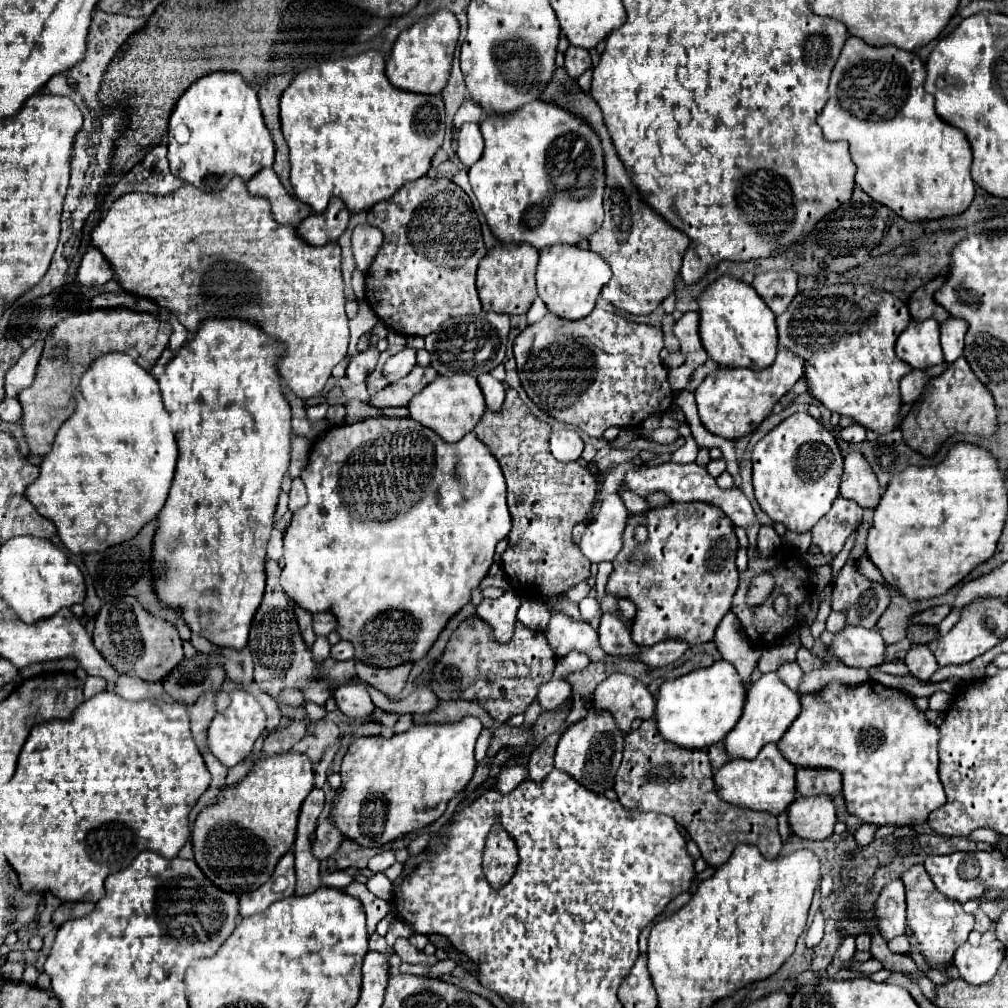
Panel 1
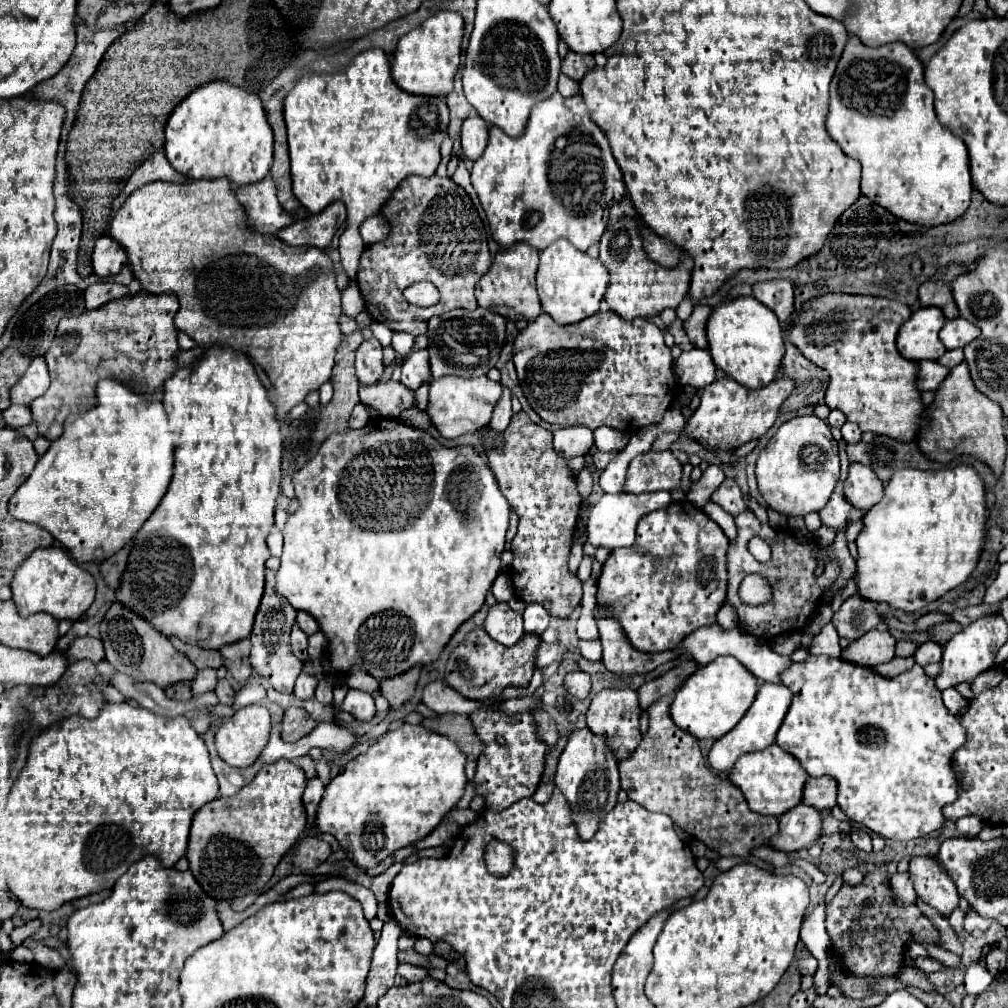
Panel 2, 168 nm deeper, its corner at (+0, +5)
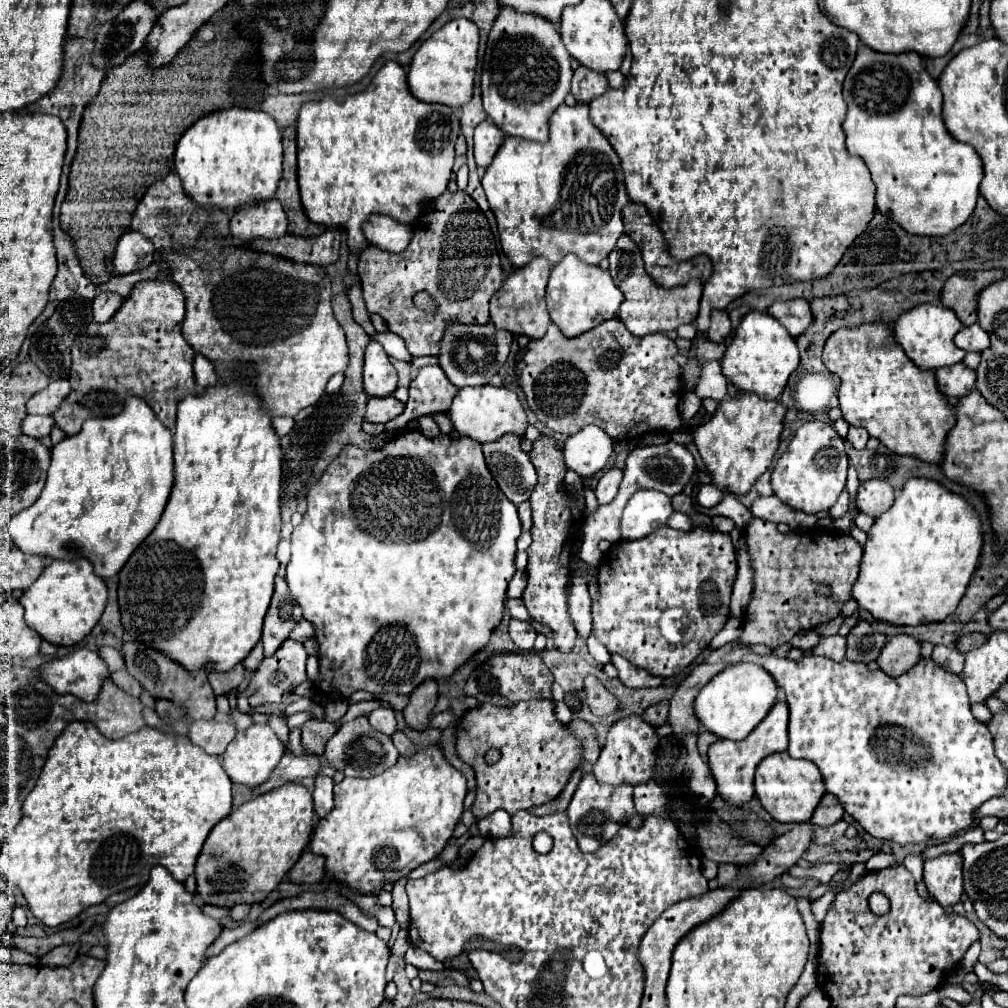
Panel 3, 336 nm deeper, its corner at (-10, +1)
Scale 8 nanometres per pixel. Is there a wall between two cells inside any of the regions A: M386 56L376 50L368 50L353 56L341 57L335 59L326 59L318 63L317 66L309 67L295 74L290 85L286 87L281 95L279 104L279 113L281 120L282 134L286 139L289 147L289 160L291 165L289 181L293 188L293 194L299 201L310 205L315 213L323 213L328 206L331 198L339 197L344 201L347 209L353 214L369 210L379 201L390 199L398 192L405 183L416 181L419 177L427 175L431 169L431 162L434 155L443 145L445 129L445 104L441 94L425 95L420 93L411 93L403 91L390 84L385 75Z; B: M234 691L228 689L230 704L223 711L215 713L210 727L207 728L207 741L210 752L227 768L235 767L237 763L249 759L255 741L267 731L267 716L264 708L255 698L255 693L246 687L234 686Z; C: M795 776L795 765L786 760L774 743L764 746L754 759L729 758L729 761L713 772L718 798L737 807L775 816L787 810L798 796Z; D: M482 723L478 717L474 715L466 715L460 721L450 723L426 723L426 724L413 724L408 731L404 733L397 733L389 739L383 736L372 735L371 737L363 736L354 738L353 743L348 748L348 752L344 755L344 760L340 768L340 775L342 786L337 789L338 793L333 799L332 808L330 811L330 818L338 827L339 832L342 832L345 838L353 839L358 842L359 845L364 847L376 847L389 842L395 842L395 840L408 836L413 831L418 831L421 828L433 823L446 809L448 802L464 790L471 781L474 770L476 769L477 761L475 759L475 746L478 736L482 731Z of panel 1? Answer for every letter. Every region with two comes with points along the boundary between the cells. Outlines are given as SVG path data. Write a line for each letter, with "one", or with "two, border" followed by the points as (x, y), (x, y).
A: one
B: one
C: one
D: one

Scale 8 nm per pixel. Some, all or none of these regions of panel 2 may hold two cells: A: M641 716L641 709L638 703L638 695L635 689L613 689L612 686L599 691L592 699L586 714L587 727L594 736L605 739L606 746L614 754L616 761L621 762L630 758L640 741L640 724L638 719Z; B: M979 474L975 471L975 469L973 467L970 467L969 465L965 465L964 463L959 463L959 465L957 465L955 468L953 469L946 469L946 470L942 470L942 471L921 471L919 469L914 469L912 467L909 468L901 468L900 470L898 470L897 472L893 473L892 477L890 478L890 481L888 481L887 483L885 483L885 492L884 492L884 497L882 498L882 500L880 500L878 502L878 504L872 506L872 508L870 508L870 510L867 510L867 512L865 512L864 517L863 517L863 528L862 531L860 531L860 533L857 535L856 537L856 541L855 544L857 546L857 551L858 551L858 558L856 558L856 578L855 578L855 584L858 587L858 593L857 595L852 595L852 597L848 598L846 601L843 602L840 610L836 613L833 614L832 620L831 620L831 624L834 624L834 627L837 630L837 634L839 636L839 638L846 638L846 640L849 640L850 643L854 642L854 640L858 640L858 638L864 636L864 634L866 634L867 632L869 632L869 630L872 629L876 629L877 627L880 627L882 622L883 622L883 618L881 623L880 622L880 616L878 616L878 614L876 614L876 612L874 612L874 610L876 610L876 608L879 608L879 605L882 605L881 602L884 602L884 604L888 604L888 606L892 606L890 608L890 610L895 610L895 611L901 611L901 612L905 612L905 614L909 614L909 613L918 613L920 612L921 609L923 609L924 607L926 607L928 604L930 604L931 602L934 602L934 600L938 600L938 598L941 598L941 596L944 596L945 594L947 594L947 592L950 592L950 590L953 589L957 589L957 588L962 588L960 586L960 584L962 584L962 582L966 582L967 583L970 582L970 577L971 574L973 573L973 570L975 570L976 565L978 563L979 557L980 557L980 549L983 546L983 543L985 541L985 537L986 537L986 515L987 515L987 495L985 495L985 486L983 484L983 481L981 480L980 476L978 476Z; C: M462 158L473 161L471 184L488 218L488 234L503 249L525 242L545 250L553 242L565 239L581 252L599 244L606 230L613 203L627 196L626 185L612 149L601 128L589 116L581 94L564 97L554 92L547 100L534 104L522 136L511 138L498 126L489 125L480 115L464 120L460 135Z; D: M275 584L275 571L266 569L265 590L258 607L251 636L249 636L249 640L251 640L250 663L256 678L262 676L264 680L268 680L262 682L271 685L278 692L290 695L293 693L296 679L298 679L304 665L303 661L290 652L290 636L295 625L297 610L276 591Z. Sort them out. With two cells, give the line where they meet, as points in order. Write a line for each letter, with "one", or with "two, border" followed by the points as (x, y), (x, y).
A: one
B: two, border (857, 595), (869, 598), (879, 604)
C: two, border (490, 126), (488, 128), (487, 144), (473, 161)
D: one

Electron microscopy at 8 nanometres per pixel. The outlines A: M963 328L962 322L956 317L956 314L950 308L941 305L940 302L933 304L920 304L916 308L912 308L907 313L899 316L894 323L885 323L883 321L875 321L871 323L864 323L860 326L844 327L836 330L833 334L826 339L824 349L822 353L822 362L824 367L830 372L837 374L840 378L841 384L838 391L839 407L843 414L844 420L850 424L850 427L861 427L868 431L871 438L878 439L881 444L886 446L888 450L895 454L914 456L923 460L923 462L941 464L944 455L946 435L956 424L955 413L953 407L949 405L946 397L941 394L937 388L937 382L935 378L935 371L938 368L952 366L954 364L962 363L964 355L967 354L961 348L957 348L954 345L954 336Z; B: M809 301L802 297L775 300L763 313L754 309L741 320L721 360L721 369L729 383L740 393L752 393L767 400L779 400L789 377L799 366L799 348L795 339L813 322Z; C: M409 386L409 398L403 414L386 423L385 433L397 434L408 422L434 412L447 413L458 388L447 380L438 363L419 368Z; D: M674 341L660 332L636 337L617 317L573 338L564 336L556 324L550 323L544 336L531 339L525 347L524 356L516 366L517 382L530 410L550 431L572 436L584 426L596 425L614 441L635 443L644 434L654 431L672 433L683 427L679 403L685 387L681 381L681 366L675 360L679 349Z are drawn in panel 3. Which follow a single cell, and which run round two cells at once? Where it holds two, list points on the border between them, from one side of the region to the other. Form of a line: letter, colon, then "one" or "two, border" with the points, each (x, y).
A: two, border (893, 323), (892, 338), (903, 351), (919, 367), (930, 368), (934, 371)
B: two, border (766, 313), (774, 317), (794, 339)
C: one
D: one

